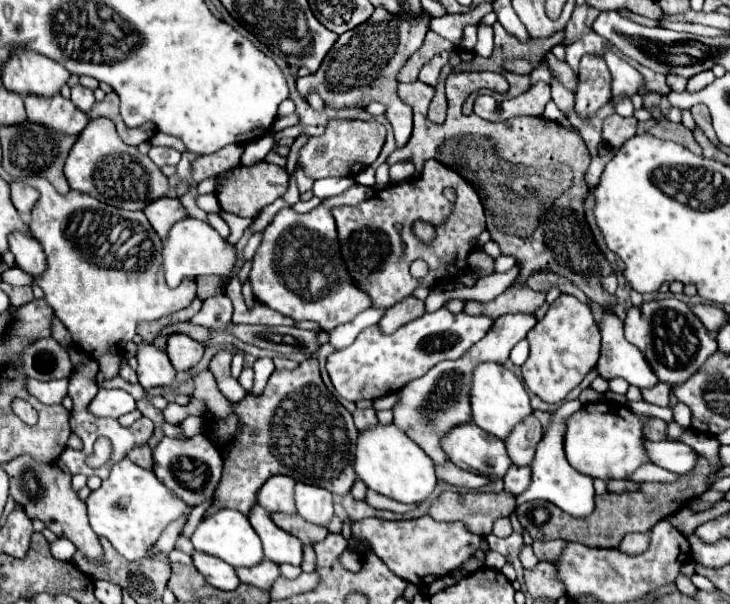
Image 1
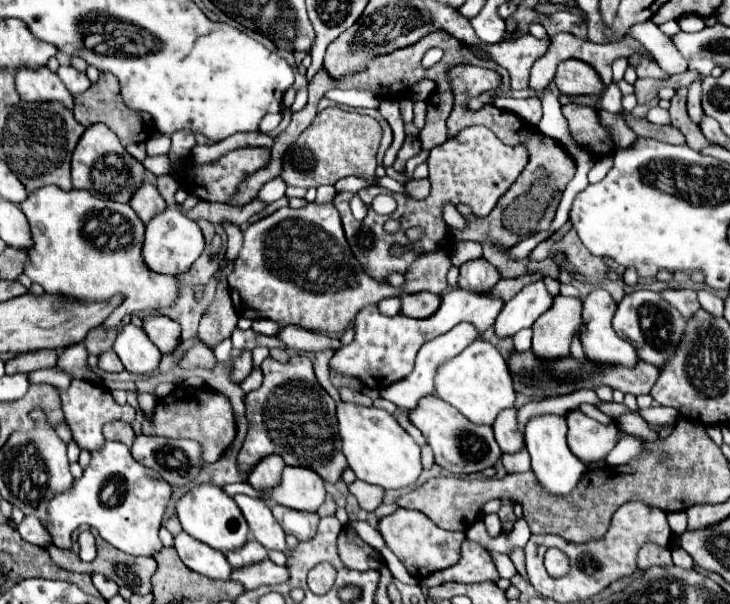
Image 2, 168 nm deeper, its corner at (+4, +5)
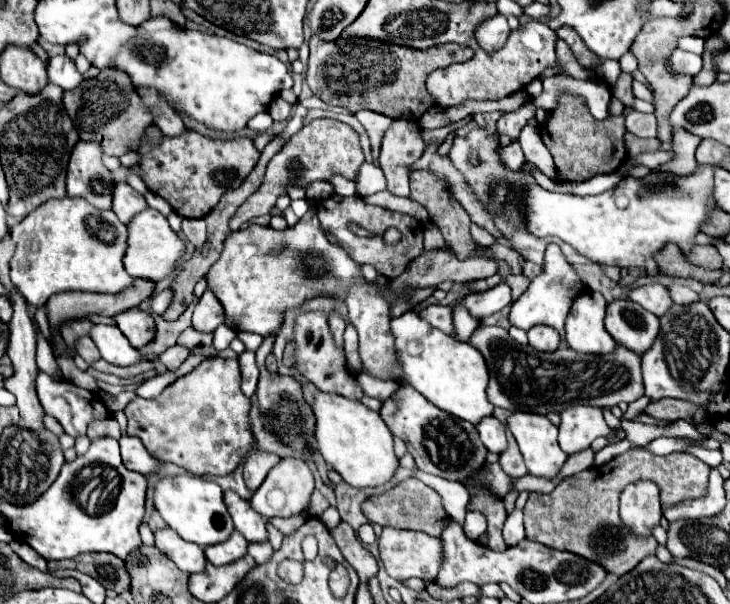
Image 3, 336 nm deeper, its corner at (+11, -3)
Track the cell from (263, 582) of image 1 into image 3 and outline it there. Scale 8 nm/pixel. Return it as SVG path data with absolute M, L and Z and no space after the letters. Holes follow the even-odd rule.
M232 532L232 536L228 536L228 540L220 542L220 544L212 544L204 550L208 562L222 566L222 564L230 564L232 560L238 560L240 556L246 554L246 540L244 536L240 536L240 532Z

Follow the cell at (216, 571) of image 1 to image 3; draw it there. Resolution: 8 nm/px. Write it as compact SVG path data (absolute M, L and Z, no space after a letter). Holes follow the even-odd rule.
M168 526L154 530L154 538L156 538L156 542L154 542L156 548L162 554L166 554L180 570L184 570L188 574L204 572L204 568L206 568L206 556L204 556L204 550L198 544L182 540Z

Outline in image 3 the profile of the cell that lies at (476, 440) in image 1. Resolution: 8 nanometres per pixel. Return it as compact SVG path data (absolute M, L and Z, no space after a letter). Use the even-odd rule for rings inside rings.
M400 386L392 396L394 404L392 418L386 418L390 432L406 442L408 452L420 470L442 476L446 480L462 480L474 474L486 462L486 448L472 424L460 420L448 412L442 412L432 402L428 402L412 386Z

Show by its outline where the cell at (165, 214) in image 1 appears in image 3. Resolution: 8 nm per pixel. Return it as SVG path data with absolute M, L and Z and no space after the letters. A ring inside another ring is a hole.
M116 182L114 190L112 190L112 210L114 214L128 224L130 218L138 212L142 212L144 208L148 208L146 200L142 194L138 194L134 188L130 188L126 182Z

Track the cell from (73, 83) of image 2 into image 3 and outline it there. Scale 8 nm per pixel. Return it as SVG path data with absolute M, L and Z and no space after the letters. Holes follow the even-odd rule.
M52 56L48 62L48 80L58 84L62 90L74 90L82 82L82 74L78 72L72 58Z

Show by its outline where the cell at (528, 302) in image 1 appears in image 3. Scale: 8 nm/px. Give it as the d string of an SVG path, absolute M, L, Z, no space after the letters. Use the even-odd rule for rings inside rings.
M510 274L508 278L506 278L506 282L508 282L508 286L512 288L512 298L514 300L518 300L522 294L524 294L524 290L528 288L528 284L530 284L530 280L524 276L524 274Z

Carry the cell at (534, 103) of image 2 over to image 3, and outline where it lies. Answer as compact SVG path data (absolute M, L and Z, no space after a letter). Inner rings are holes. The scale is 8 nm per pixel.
M530 120L520 138L518 138L522 150L524 150L524 156L526 156L526 162L534 164L536 168L540 168L548 178L554 178L556 174L556 168L554 168L554 162L552 162L552 156L550 152L546 152L542 140L540 140L540 134L538 134L538 122L536 120Z

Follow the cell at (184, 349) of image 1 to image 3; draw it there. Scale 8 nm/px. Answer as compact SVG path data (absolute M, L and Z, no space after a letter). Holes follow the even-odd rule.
M130 308L130 310L124 310L124 312L116 314L114 320L116 320L116 326L122 330L122 334L128 338L128 342L134 348L142 348L156 334L154 318L144 310Z

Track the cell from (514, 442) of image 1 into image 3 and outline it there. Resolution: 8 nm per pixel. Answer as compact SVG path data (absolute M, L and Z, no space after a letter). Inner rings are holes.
M488 416L484 420L480 420L480 424L476 426L478 434L480 434L480 440L482 444L490 450L490 452L504 452L504 448L508 446L506 444L506 430L504 430L504 424L498 422L494 416Z

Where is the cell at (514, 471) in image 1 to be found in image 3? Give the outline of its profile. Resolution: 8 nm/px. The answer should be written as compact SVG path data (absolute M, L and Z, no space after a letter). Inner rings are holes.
M508 434L508 448L504 450L504 454L500 454L500 466L504 468L504 472L508 476L514 476L514 478L520 478L520 476L528 474L524 458L520 456L518 444L516 444L516 440L510 434Z

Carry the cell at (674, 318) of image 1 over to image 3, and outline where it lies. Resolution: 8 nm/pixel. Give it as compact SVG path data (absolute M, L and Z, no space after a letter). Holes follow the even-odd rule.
M632 300L610 302L606 308L604 326L616 342L638 354L644 354L652 346L660 330L658 316L644 310Z

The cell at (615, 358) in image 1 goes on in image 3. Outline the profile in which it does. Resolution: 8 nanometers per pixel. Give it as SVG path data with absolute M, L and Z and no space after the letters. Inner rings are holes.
M584 290L572 304L566 318L566 342L576 352L608 354L616 342L604 328L606 300L600 292Z

